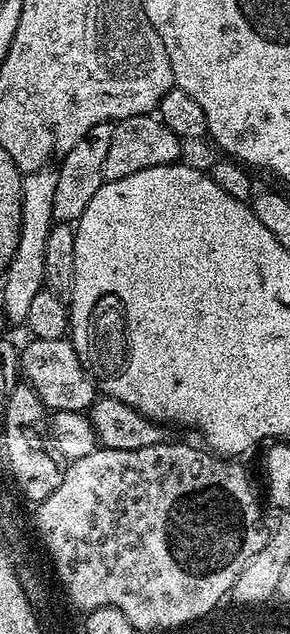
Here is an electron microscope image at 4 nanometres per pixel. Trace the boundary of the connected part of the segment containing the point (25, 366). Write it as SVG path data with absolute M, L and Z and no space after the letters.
M67 337L54 340L32 338L19 351L19 369L28 385L33 386L49 411L75 410L84 412L98 397L98 389L88 371L84 369L75 348Z

